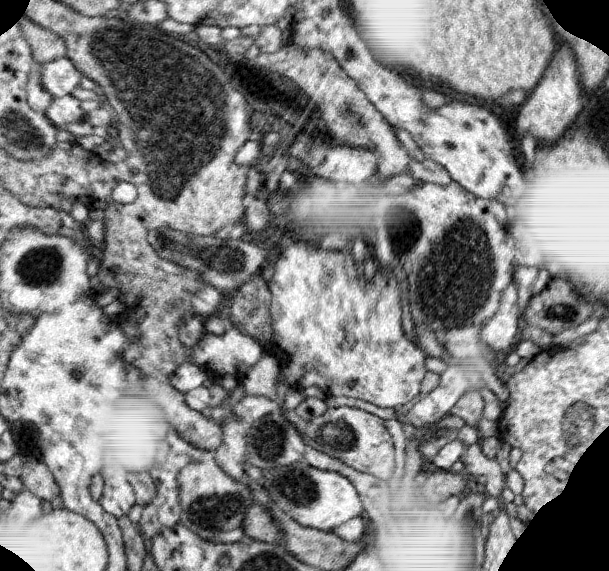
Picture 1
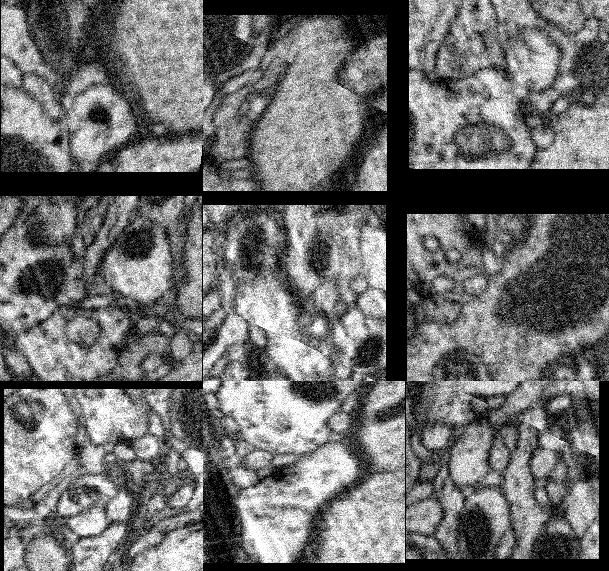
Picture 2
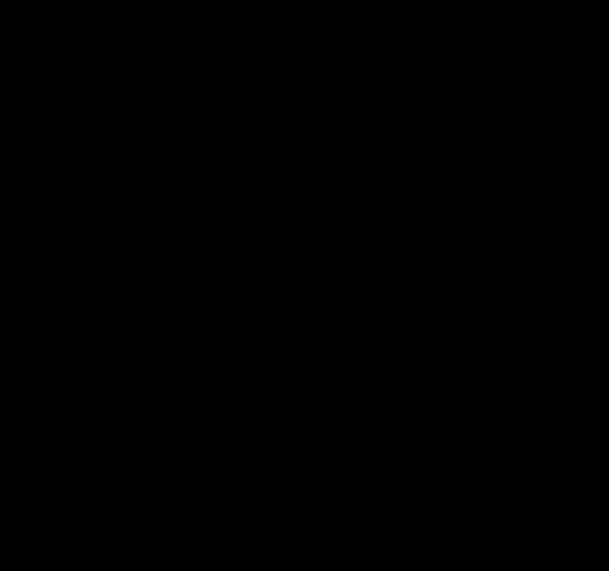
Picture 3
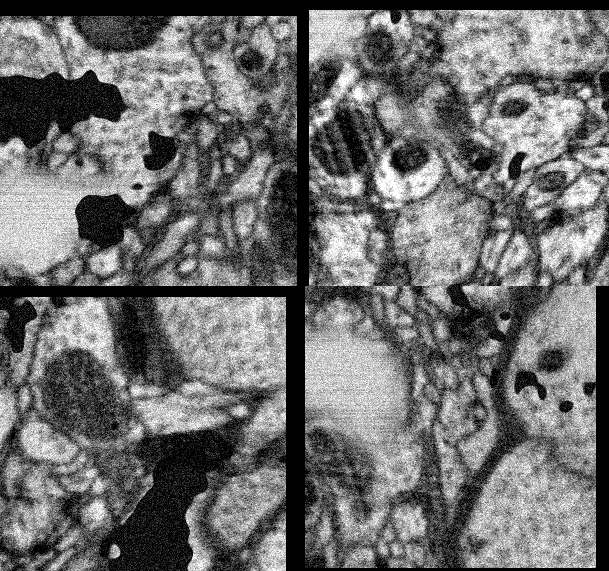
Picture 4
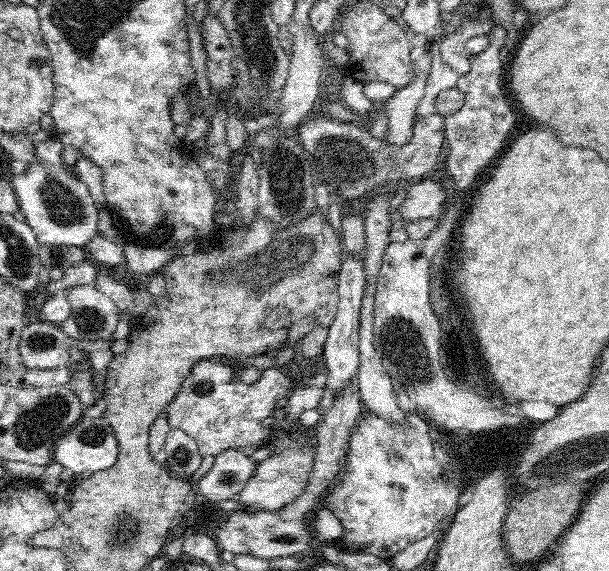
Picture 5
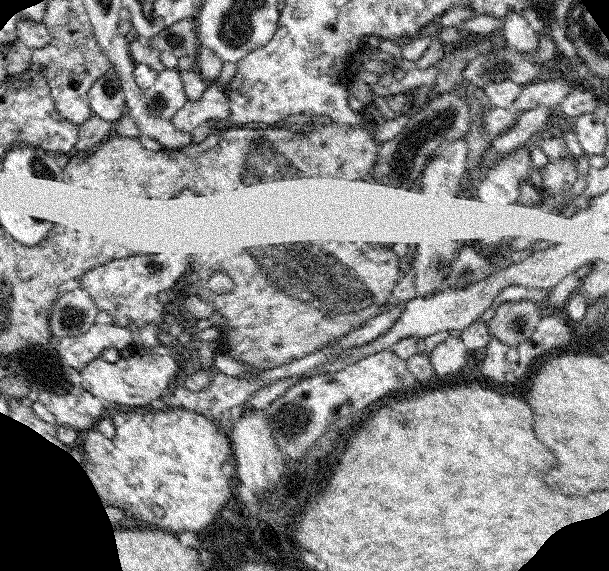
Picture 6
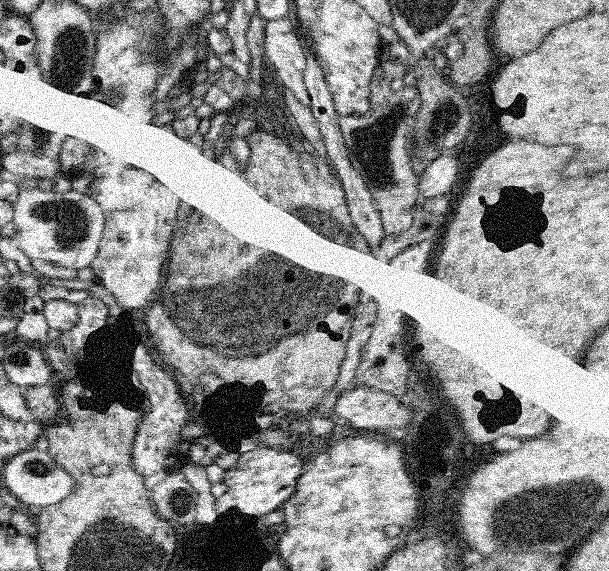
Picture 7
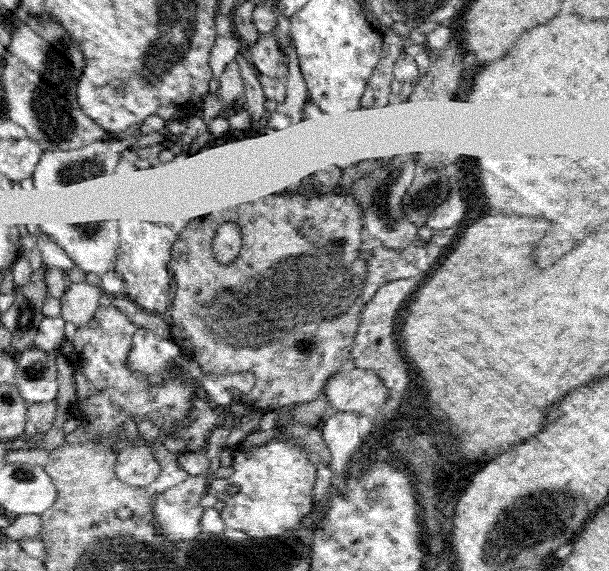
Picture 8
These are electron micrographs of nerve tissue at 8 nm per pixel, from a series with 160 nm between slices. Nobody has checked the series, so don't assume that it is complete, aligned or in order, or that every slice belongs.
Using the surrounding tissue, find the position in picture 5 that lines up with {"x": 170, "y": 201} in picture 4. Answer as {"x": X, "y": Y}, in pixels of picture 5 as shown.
{"x": 175, "y": 211}

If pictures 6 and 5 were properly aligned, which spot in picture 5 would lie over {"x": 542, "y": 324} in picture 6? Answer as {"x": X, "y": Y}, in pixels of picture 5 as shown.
{"x": 466, "y": 82}

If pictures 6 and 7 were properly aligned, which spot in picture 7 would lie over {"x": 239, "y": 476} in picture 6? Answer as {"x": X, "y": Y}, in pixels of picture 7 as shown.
{"x": 405, "y": 436}

